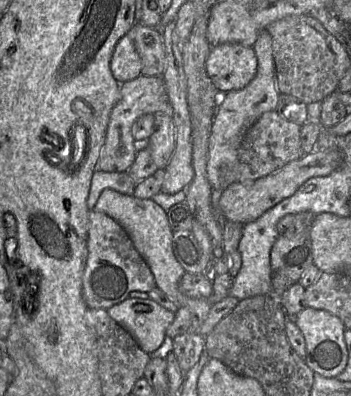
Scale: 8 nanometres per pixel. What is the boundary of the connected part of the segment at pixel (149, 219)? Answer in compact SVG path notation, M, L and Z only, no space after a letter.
M104 189L94 208L116 220L128 233L136 250L152 271L156 287L162 290L179 307L187 307L191 313L191 325L188 333L198 333L211 309L209 298L192 298L180 290L180 282L186 273L178 262L173 249L173 229L171 228L166 211L152 199L140 199L135 196L122 194L112 189Z

